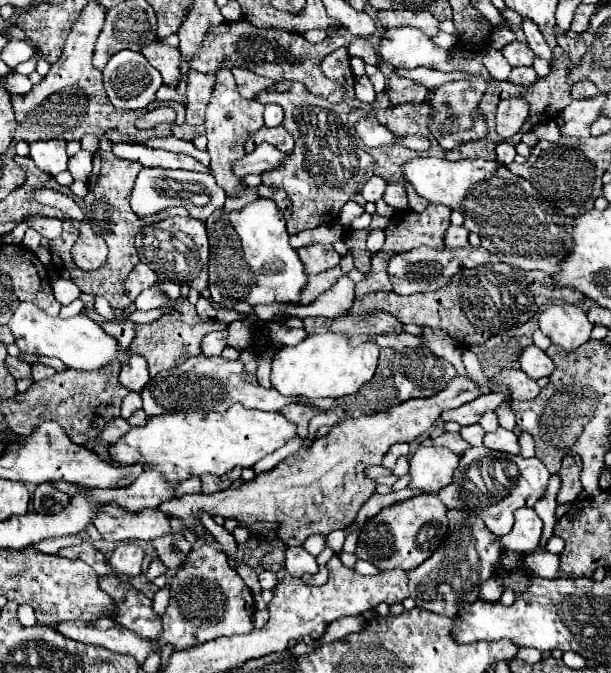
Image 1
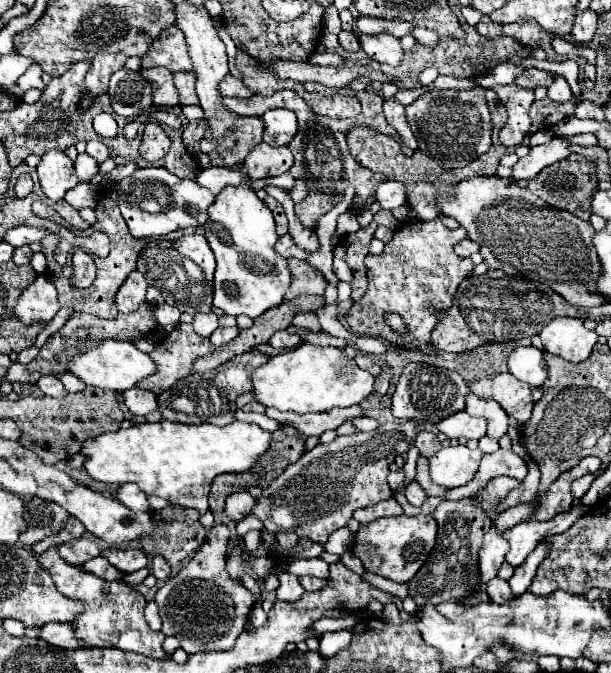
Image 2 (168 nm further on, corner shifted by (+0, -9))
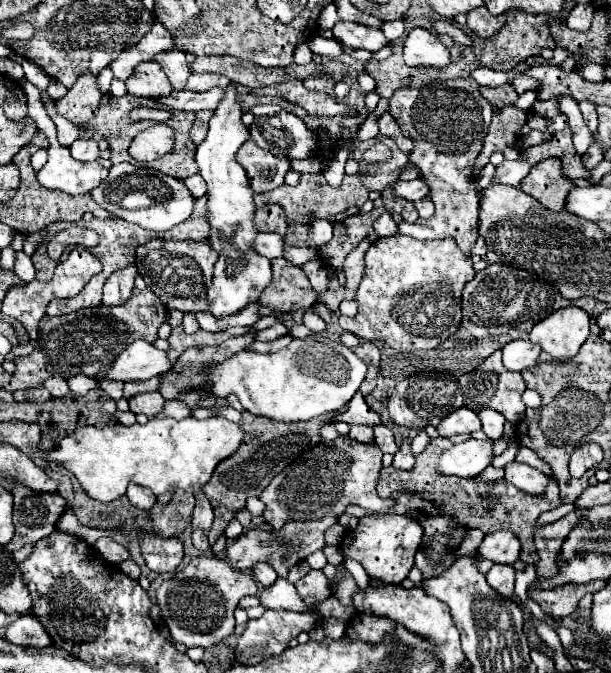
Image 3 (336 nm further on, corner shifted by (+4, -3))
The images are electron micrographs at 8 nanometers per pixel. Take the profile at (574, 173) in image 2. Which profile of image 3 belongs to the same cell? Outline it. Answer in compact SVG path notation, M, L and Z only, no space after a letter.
M547 158L529 172L519 188L537 198L545 208L563 210L569 192L575 188L573 180L563 174L563 164L557 158Z

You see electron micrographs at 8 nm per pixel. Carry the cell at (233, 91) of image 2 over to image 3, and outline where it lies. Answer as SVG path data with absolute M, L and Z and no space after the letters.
M191 74L189 76L189 82L187 82L187 88L189 90L195 90L195 92L203 92L203 90L209 90L213 86L219 86L219 88L227 88L231 84L229 78L221 76L221 74Z

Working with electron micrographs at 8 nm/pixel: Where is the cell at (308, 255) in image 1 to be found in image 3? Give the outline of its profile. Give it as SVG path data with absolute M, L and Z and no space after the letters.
M277 258L273 264L273 284L265 288L261 304L271 306L275 312L289 312L293 308L309 308L317 302L317 292L311 286L303 268L291 264L285 258Z

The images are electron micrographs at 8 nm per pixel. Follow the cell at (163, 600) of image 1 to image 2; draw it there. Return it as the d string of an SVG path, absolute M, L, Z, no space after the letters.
M153 600L147 602L145 618L147 618L147 624L149 624L153 630L161 630L161 618L159 618L159 612L157 612L157 604L155 604Z

